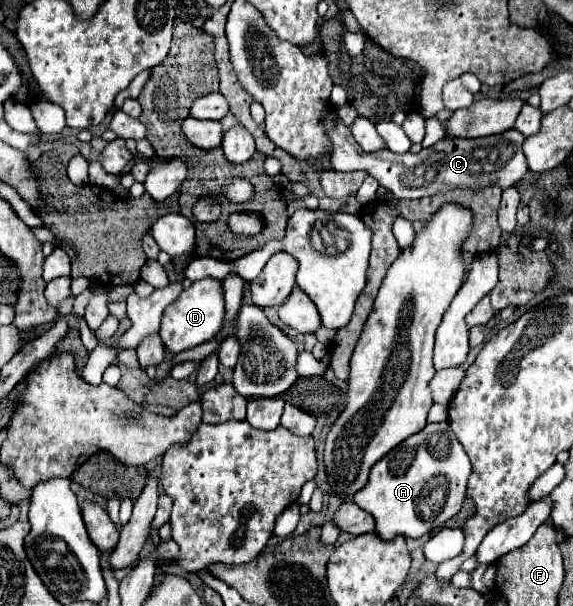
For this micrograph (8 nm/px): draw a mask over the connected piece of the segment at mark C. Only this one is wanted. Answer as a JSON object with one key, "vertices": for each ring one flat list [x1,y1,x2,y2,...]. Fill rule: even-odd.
{"vertices":[[337,111,325,115,321,119,321,125,325,127,325,133,331,139,331,155,329,155,329,159,331,159,331,167,335,171,367,171,371,177,375,177,379,181,379,185,383,185,385,189,395,193,399,199,421,199,425,195,445,193,445,191,451,191,455,187,461,187,461,189,465,189,465,187,467,189,481,189,481,187,489,187,489,185,499,185,501,189,507,189,507,187,513,187,515,183,519,183,525,177,525,173,529,171,525,153,521,149,525,137,517,129,509,129,505,133,479,137,479,139,441,139,433,147,423,149,419,155,411,155,411,153,395,155,389,149,377,151,377,153,361,151,357,147,355,139,351,137,347,125,339,119]]}

